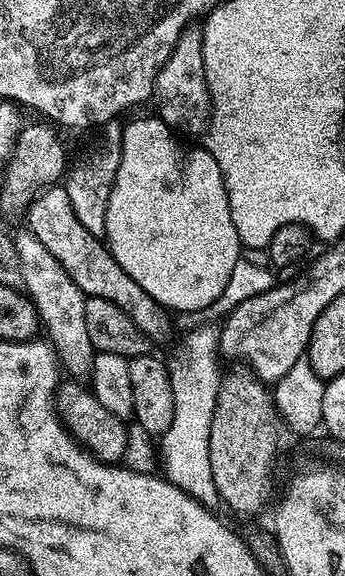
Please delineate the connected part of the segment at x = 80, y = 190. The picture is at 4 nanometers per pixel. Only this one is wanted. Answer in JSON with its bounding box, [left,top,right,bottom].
[64,121,123,239]

